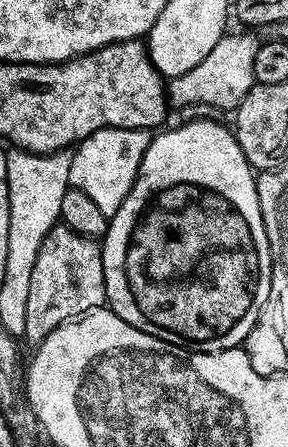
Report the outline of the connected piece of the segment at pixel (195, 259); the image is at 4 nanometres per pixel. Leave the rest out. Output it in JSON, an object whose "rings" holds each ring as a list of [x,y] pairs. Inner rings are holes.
{"rings":[[[195,119],[181,123],[181,128],[172,128],[169,132],[161,131],[153,135],[130,194],[126,194],[122,206],[118,206],[116,213],[109,219],[108,232],[102,238],[100,250],[107,307],[118,314],[118,318],[130,322],[130,326],[162,342],[193,352],[221,352],[241,347],[247,341],[250,330],[254,330],[268,301],[272,285],[272,251],[266,238],[266,226],[262,222],[262,210],[258,202],[257,173],[246,162],[246,154],[242,154],[242,146],[238,146],[235,131],[231,127],[223,128],[222,125],[223,123],[215,120]]]}

